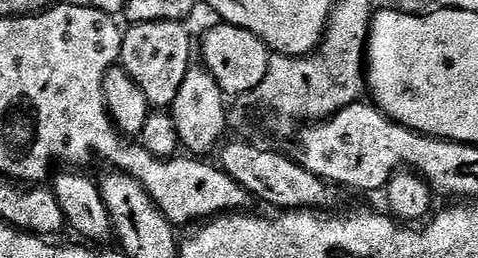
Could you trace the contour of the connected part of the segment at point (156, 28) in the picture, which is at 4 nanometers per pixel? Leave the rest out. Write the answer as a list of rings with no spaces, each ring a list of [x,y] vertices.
[[[139,22],[128,27],[121,40],[120,69],[129,73],[129,78],[153,108],[172,107],[179,88],[191,69],[189,62],[189,34],[185,22]]]

